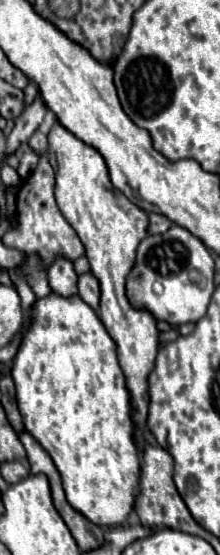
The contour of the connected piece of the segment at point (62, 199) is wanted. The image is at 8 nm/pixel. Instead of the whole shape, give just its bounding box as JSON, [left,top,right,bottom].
[47,122,157,434]

